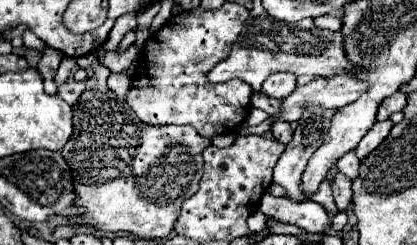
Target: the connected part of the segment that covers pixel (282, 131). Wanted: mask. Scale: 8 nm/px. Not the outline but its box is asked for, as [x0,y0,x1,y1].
[271,122,293,144]

